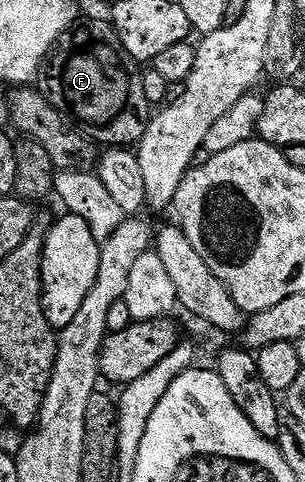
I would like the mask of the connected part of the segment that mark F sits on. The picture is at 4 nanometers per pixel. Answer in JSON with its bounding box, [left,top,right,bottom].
[40,18,152,148]

